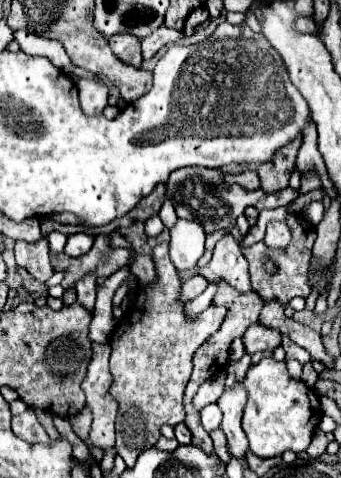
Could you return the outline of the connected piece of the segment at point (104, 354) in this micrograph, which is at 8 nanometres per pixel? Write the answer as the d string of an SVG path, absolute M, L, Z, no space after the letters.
M92 344L92 364L88 366L88 374L82 382L86 406L94 414L90 440L94 446L100 446L102 450L114 446L114 420L118 410L118 404L108 394L108 388L112 384L108 358L110 344Z

